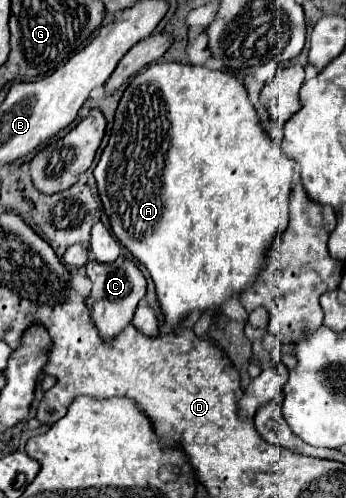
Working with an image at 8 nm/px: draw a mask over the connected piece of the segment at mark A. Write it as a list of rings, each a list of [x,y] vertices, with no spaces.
[[[156,62],[144,68],[142,72],[138,72],[136,76],[132,76],[132,80],[126,84],[114,114],[114,126],[108,146],[102,150],[102,156],[94,168],[94,178],[98,184],[100,200],[104,204],[104,212],[110,218],[112,232],[134,254],[134,258],[140,260],[150,272],[156,284],[158,302],[166,316],[166,324],[174,326],[180,324],[192,310],[200,310],[204,314],[220,312],[220,306],[226,300],[226,296],[240,294],[254,282],[254,276],[258,276],[258,268],[262,268],[262,260],[266,256],[266,244],[270,244],[270,240],[274,240],[274,236],[278,236],[278,232],[286,228],[288,198],[296,174],[294,174],[294,162],[288,156],[284,156],[280,144],[274,142],[260,126],[260,118],[252,102],[248,100],[244,84],[238,78],[222,70],[210,70],[202,64],[190,66],[180,62]]]

